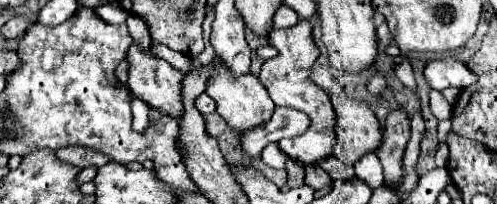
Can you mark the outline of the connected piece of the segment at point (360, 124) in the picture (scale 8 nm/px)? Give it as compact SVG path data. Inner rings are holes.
M332 96L332 104L338 116L338 146L334 154L344 164L354 164L364 154L374 152L378 148L378 138L382 136L380 122L372 108L362 100L354 100L348 96Z

